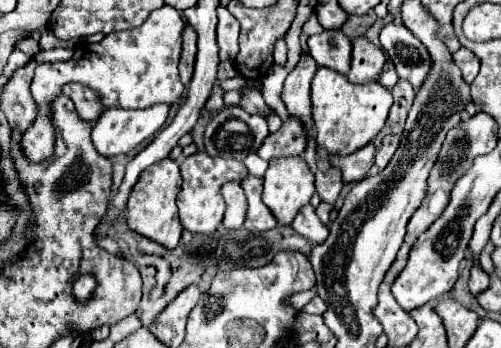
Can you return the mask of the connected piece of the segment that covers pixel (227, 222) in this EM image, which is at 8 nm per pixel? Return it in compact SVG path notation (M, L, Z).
M231 181L231 183L225 183L221 191L223 191L225 203L227 203L223 227L227 231L241 229L243 227L243 221L245 221L245 213L247 213L247 199L245 199L243 187L239 183Z

